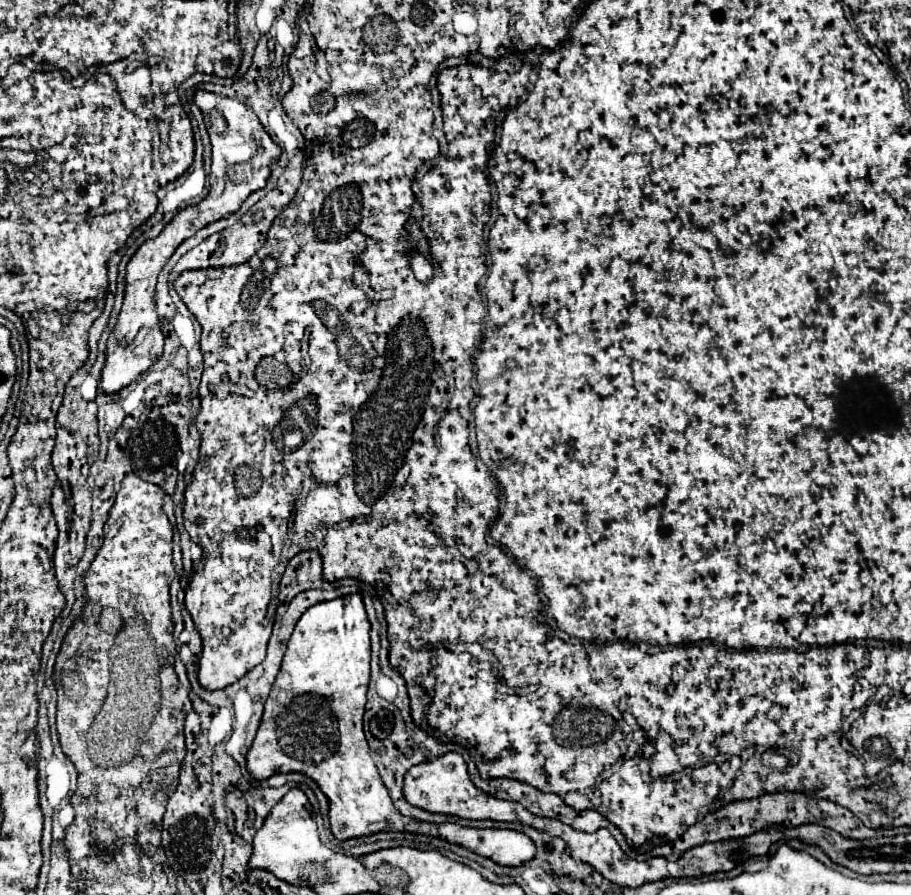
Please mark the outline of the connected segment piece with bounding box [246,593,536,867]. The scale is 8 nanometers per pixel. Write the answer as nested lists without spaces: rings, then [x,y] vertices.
[[[358,593],[322,601],[312,605],[296,623],[296,629],[288,641],[288,649],[282,661],[282,669],[272,685],[268,701],[264,705],[264,715],[256,739],[246,755],[246,767],[250,775],[258,781],[268,779],[276,773],[304,773],[312,777],[322,793],[330,799],[330,825],[336,839],[352,839],[362,835],[372,835],[378,831],[408,831],[420,835],[442,837],[448,843],[462,845],[482,857],[492,859],[504,867],[522,865],[536,855],[532,839],[524,833],[512,829],[472,829],[456,823],[424,823],[410,817],[404,817],[394,805],[384,787],[378,769],[370,757],[370,749],[362,731],[362,715],[366,705],[366,691],[370,681],[370,622],[362,597]]]

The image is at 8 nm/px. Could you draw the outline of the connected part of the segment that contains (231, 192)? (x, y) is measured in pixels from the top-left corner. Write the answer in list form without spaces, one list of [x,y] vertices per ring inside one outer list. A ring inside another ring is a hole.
[[[196,91],[194,103],[200,107],[204,115],[204,123],[208,127],[208,135],[212,141],[212,173],[210,173],[210,191],[206,199],[198,205],[186,207],[174,215],[174,219],[162,229],[162,233],[154,239],[148,239],[130,259],[126,273],[126,295],[124,305],[118,315],[118,323],[108,337],[106,365],[102,369],[100,389],[108,395],[122,391],[132,381],[136,381],[148,367],[152,367],[164,349],[164,335],[160,331],[160,321],[154,303],[154,287],[156,277],[172,257],[176,247],[188,237],[196,235],[202,227],[222,219],[226,213],[236,213],[240,205],[248,199],[250,193],[262,189],[266,179],[270,177],[272,167],[278,163],[282,149],[270,139],[258,121],[256,113],[246,107],[242,101],[232,97],[214,95],[208,91]],[[238,163],[248,163],[250,167],[234,167]]]

